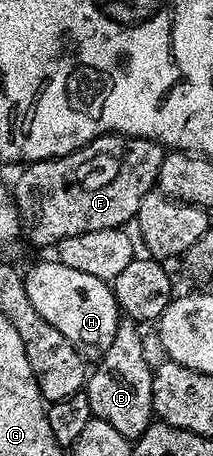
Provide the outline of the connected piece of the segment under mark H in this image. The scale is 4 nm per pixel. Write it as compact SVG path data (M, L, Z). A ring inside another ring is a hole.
M58 259L37 261L24 274L27 299L55 331L59 331L86 359L99 359L111 347L119 324L119 308L110 282L67 266Z

